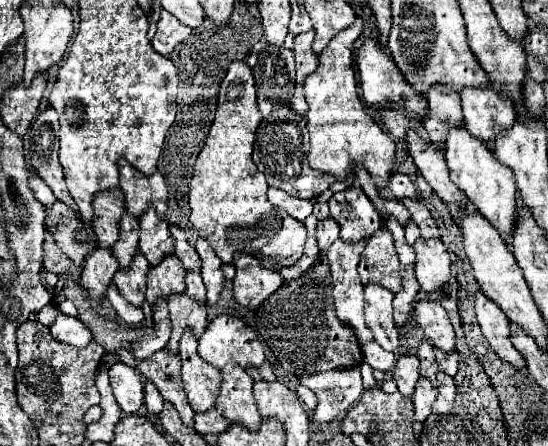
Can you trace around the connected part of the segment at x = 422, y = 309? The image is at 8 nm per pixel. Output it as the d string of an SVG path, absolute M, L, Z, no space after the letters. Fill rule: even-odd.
M418 300L414 306L414 318L418 326L424 330L428 342L444 352L456 350L454 328L448 320L446 310L432 300Z

